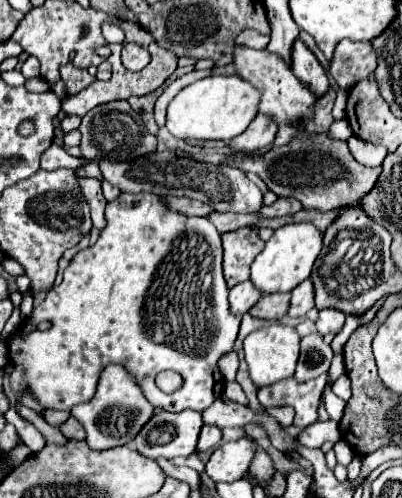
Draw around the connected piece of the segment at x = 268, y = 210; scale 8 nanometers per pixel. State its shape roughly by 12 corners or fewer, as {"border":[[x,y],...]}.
{"border":[[294,197],[276,199],[274,205],[262,207],[258,217],[272,219],[292,215],[302,205]]}

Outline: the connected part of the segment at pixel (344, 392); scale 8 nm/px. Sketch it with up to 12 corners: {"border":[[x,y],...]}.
{"border":[[346,375],[334,381],[332,391],[340,399],[350,399],[350,379]]}

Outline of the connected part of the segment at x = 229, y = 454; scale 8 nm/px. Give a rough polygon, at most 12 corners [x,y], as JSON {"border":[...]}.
{"border":[[238,439],[216,447],[206,463],[212,481],[236,481],[254,457]]}

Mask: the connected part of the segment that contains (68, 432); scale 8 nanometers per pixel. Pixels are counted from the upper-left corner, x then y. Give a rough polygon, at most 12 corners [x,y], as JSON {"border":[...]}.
{"border":[[74,417],[60,427],[68,439],[84,439],[84,429]]}

